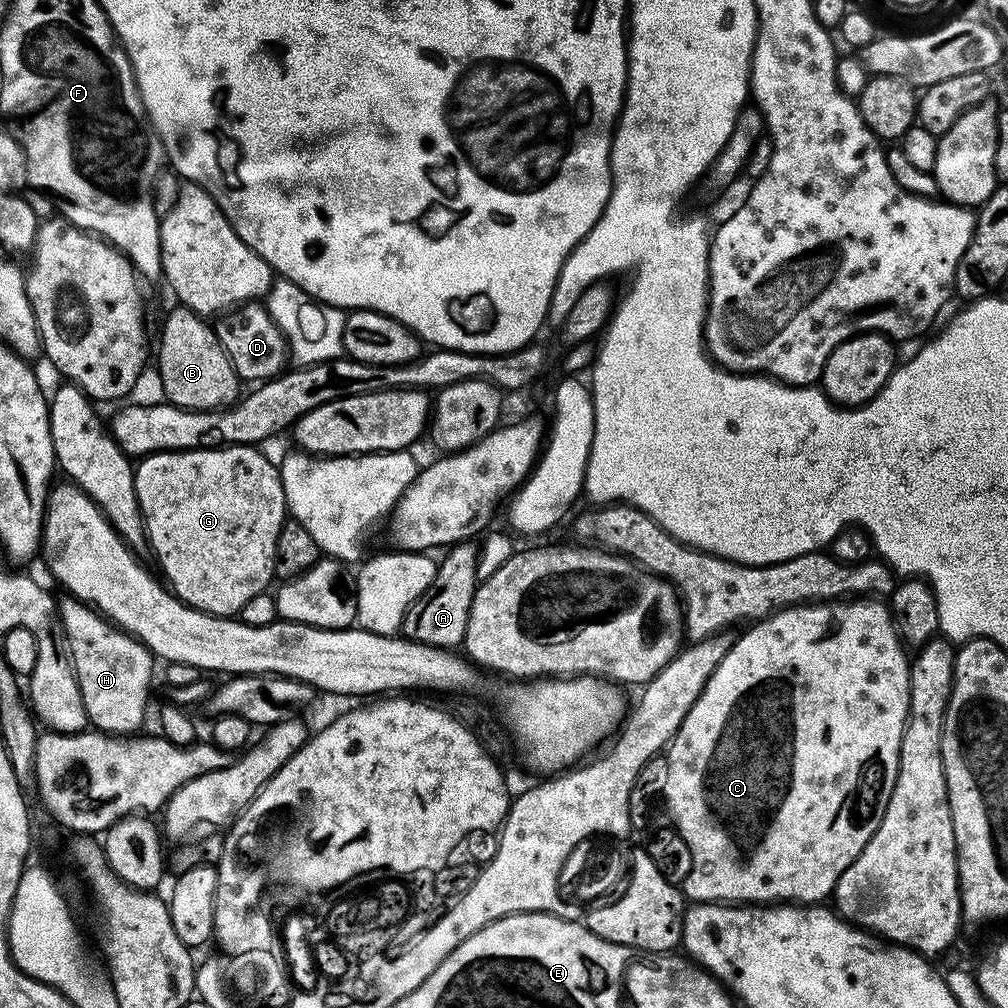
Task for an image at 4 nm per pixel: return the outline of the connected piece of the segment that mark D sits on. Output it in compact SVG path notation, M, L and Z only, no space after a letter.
M249 302L239 305L235 310L223 313L215 321L214 327L218 342L222 346L222 350L226 350L236 375L240 377L241 381L273 380L275 376L285 371L287 364L284 363L289 363L290 360L288 341L284 339L282 330L274 323L263 303Z

